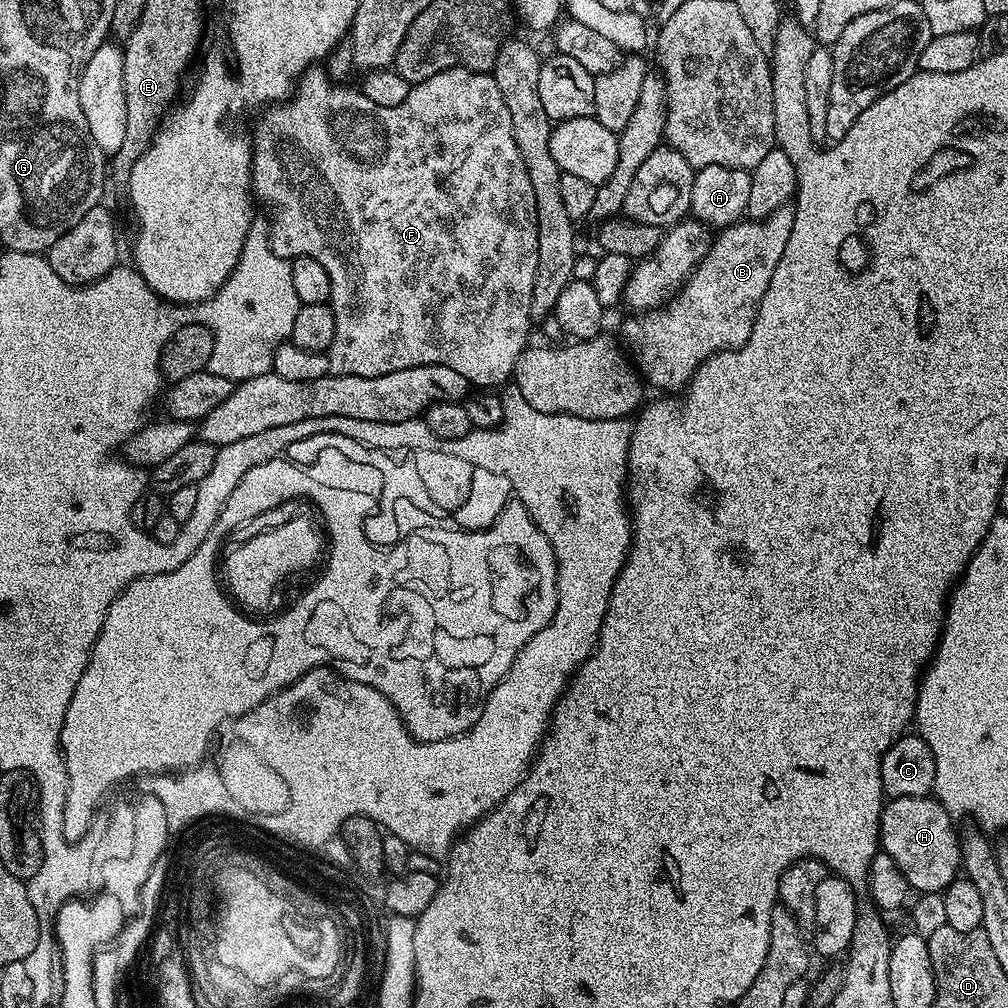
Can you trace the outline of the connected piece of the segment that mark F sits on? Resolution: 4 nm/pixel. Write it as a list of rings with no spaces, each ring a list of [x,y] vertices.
[[[313,66],[300,77],[294,94],[283,102],[277,102],[265,107],[259,113],[260,121],[256,124],[256,133],[251,133],[252,141],[252,191],[255,199],[260,200],[272,211],[270,215],[270,235],[274,254],[283,260],[291,261],[298,256],[309,256],[326,270],[326,278],[330,278],[330,298],[328,307],[334,314],[334,342],[330,342],[328,351],[328,370],[334,376],[357,376],[358,378],[374,378],[382,374],[394,374],[394,370],[410,370],[414,366],[450,366],[450,370],[458,370],[462,378],[468,380],[469,385],[480,390],[496,390],[507,385],[513,379],[515,362],[524,348],[530,344],[528,331],[534,327],[531,316],[531,294],[534,289],[534,272],[538,267],[538,222],[536,221],[536,202],[534,200],[534,186],[530,186],[530,174],[526,174],[526,162],[522,162],[522,154],[518,154],[518,142],[514,142],[514,130],[510,126],[510,110],[506,110],[506,101],[502,98],[502,90],[498,90],[498,82],[486,72],[471,72],[465,68],[451,68],[434,74],[434,78],[426,78],[426,82],[413,84],[406,94],[406,102],[398,102],[398,106],[374,106],[370,98],[363,91],[352,88],[339,88],[332,84],[332,80],[320,69]]]

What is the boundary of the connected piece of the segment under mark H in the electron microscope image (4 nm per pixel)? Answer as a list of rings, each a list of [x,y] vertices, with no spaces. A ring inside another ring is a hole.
[[[931,795],[898,798],[885,803],[884,813],[880,815],[880,848],[890,854],[898,870],[906,874],[909,889],[920,894],[943,893],[957,879],[962,868],[961,837],[956,836],[956,828],[952,824],[955,824],[954,818]]]

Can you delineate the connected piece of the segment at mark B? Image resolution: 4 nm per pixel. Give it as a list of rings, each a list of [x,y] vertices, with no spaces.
[[[787,203],[771,212],[765,220],[744,218],[735,224],[729,224],[717,235],[720,236],[717,240],[715,237],[709,243],[708,252],[700,265],[664,307],[629,315],[629,320],[620,328],[619,339],[636,372],[648,384],[650,382],[656,388],[683,389],[693,374],[715,352],[735,350],[747,342],[756,321],[756,310],[770,286],[770,278],[774,278],[778,258],[782,258],[782,250],[786,250],[786,242],[790,242],[790,230],[794,230],[795,217],[795,207]]]

